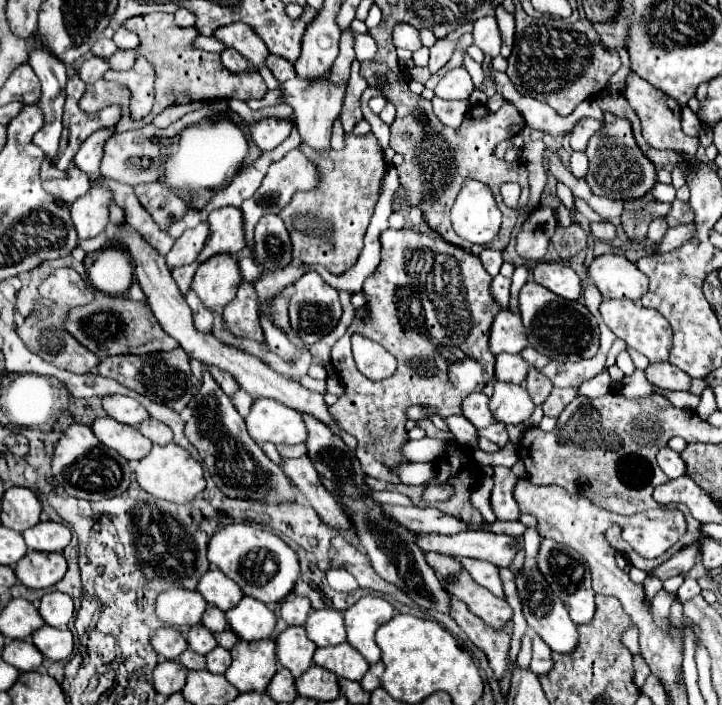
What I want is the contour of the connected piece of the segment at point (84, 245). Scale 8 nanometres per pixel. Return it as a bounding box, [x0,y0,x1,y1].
[77,231,107,253]

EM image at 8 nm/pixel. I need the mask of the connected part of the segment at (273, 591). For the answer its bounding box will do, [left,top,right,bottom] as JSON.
[207,523,299,605]

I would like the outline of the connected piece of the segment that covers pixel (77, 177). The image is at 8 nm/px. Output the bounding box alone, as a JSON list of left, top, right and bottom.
[43,167,91,205]

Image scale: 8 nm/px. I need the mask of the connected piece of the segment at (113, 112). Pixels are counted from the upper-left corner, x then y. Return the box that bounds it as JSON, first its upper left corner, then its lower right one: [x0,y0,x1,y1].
[55,75,121,169]

